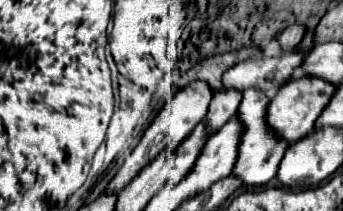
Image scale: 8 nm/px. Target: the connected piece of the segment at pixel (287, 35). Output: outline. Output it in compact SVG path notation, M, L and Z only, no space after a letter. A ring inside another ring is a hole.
M290 25L278 35L278 43L282 45L282 51L292 51L304 35L304 25Z

